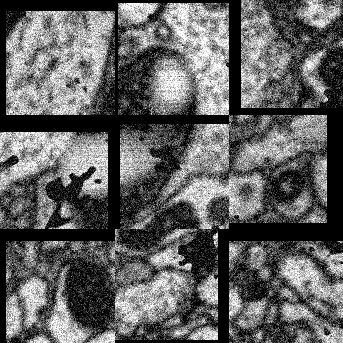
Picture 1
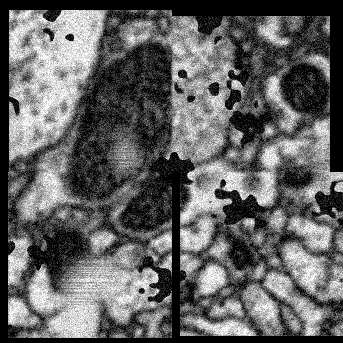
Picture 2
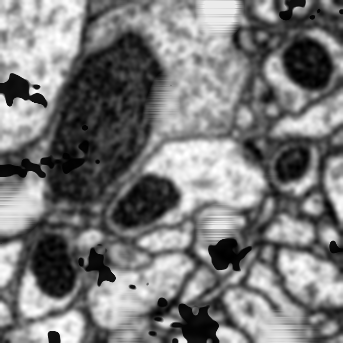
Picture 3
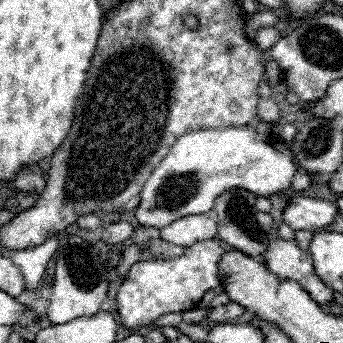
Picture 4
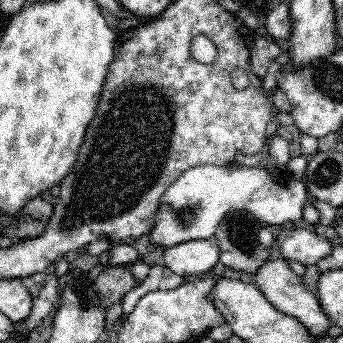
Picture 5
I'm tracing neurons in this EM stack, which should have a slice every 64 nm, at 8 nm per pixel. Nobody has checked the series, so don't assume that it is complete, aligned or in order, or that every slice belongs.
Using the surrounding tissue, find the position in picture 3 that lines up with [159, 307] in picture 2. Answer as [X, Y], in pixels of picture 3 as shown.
[146, 307]

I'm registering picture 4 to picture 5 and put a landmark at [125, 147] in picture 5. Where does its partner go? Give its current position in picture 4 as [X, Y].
[118, 121]

